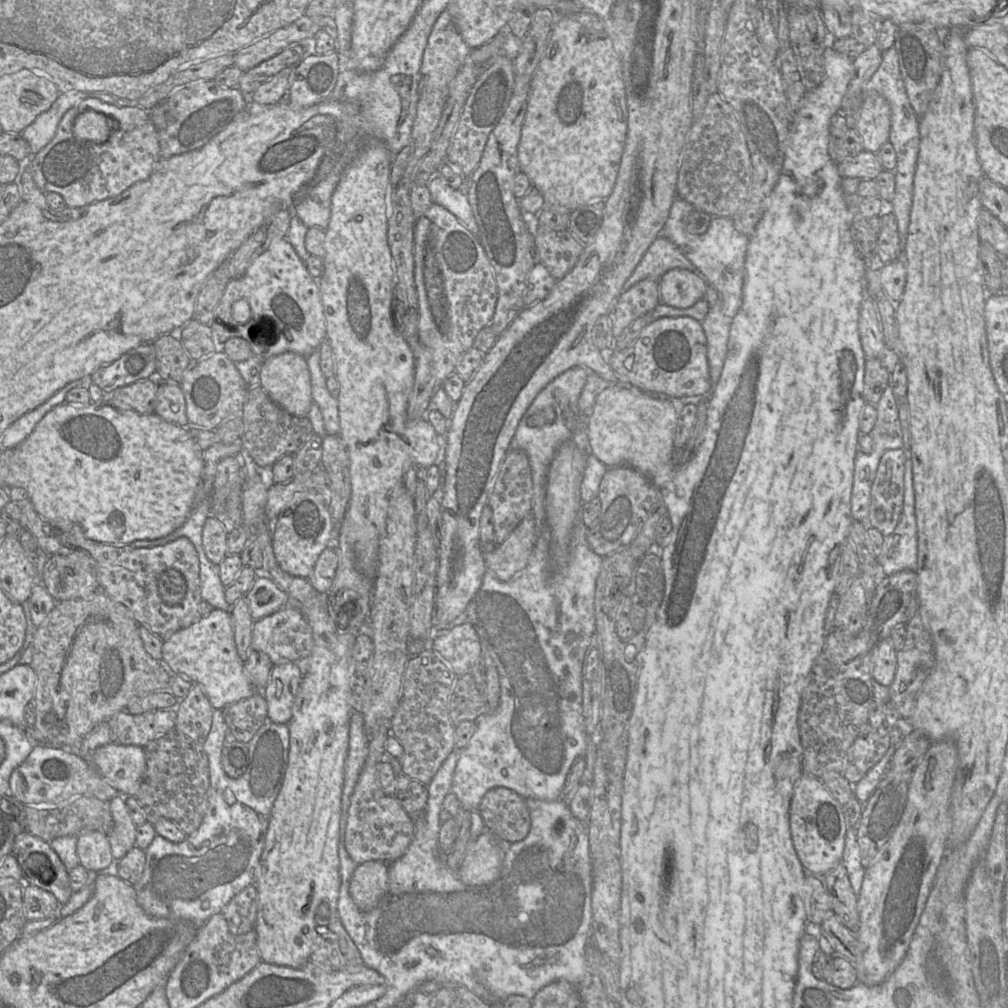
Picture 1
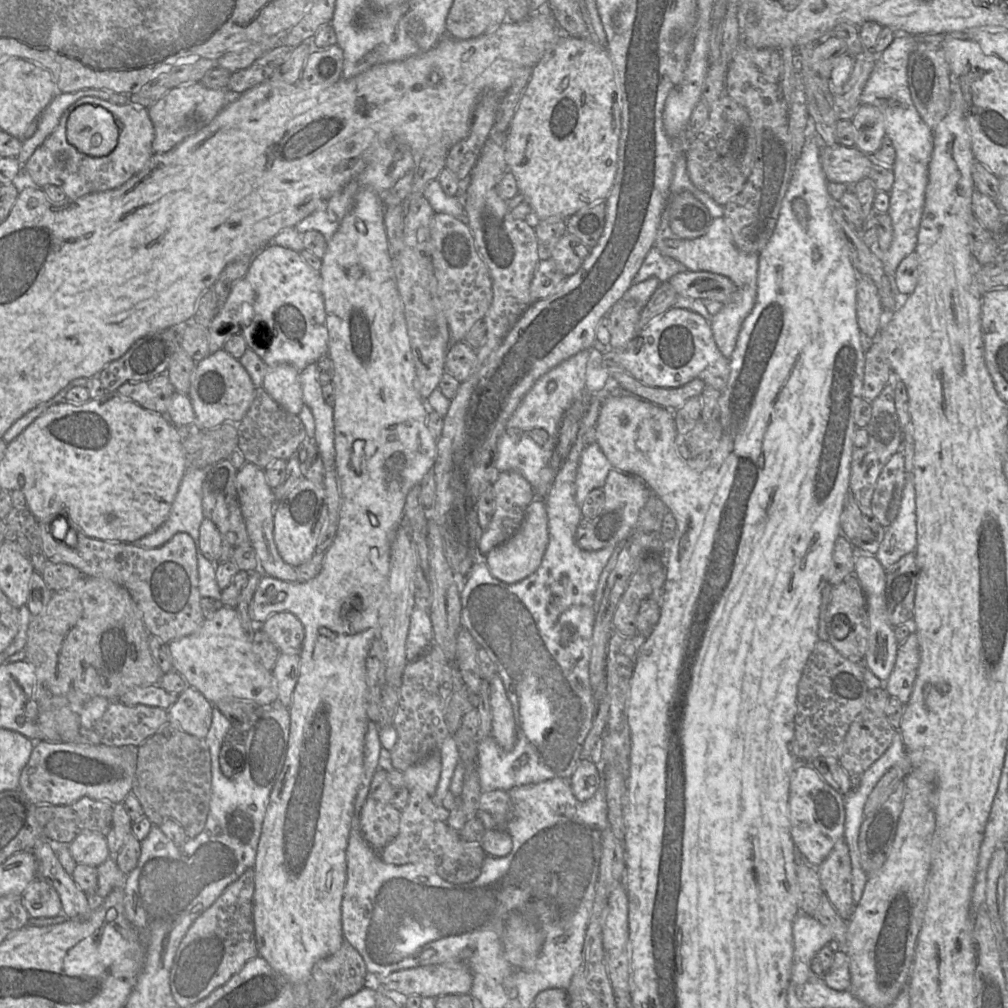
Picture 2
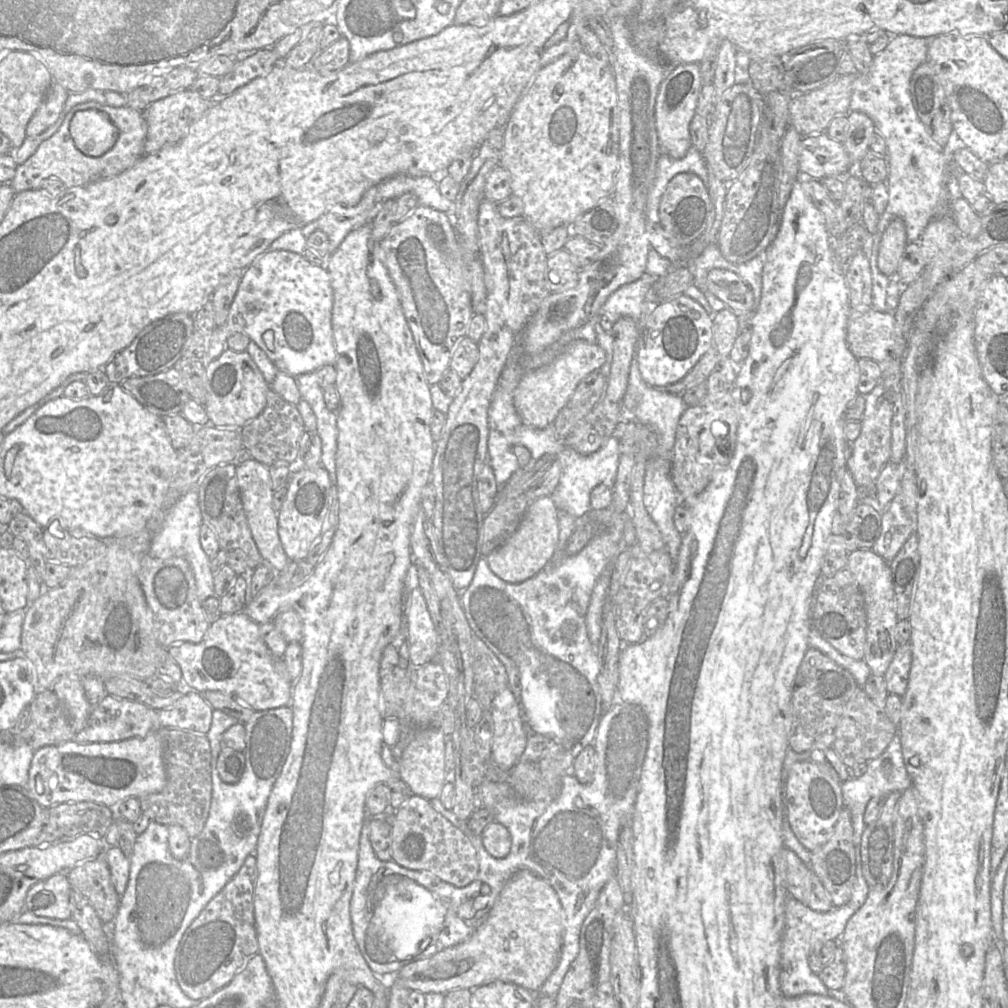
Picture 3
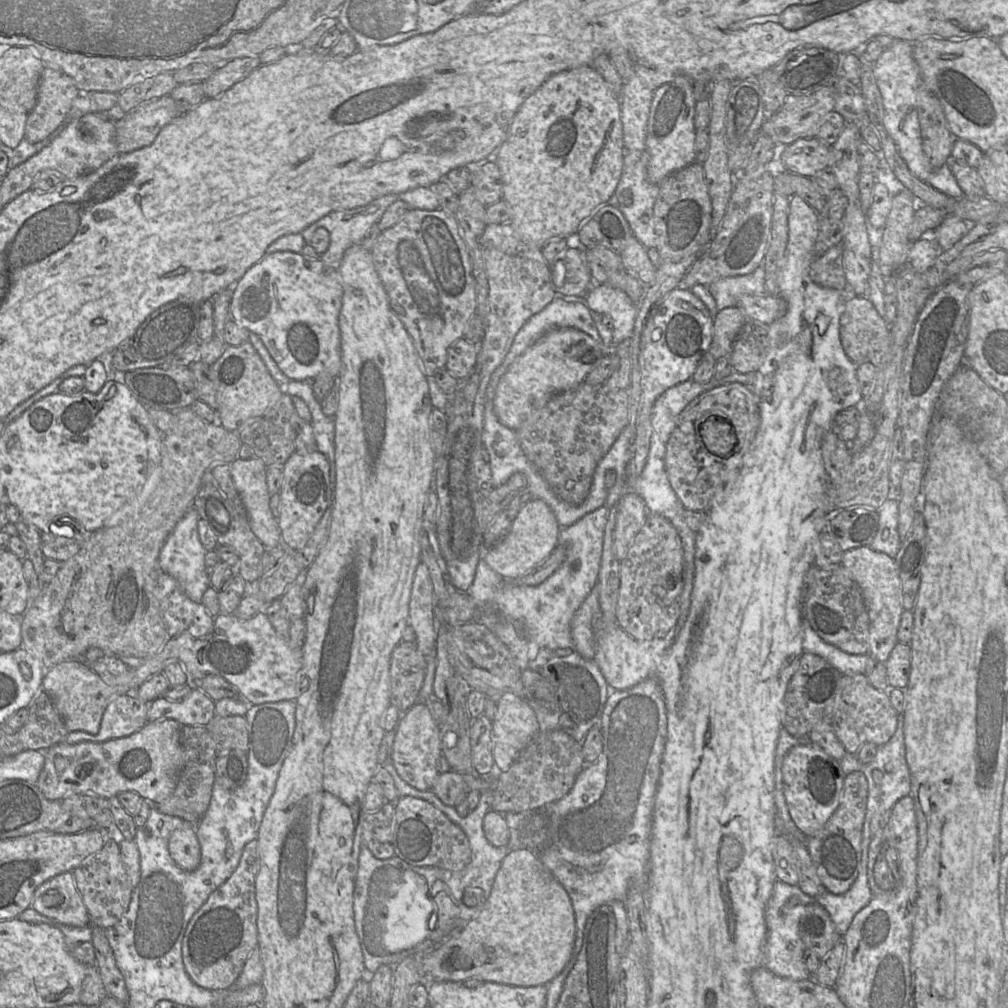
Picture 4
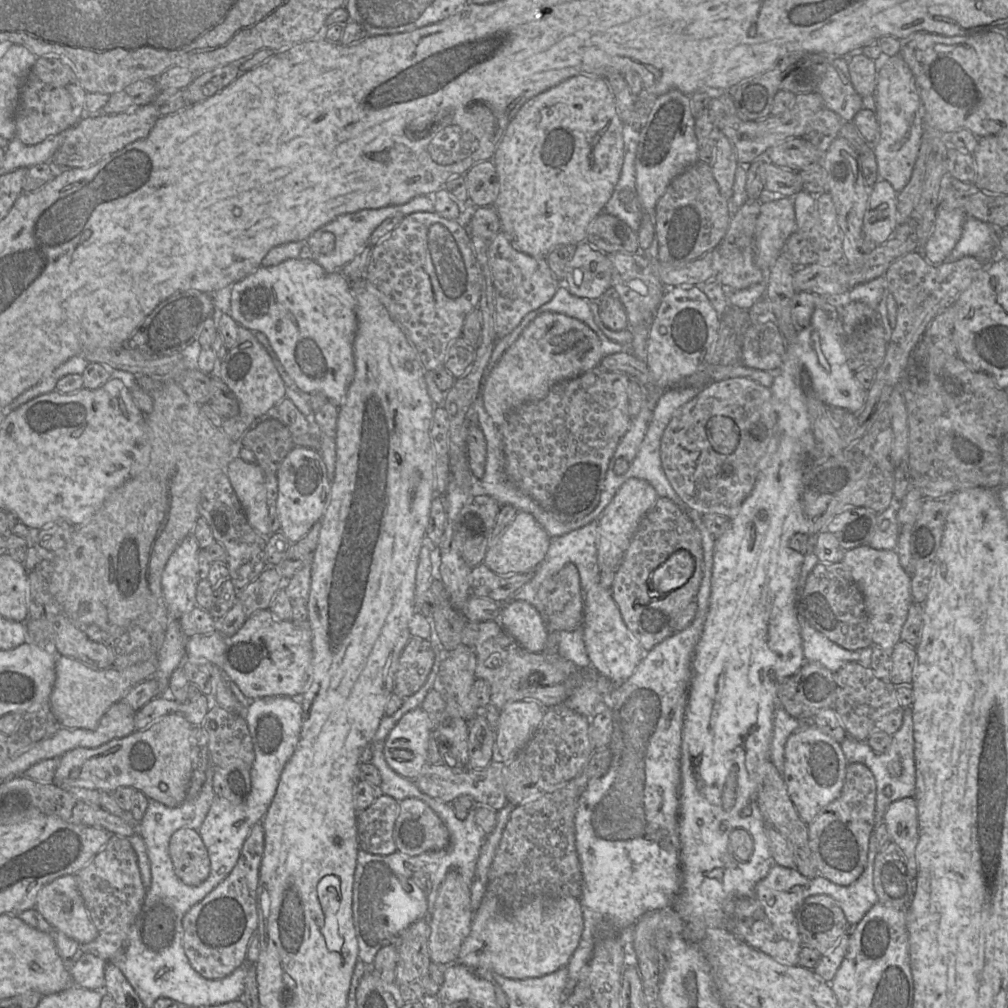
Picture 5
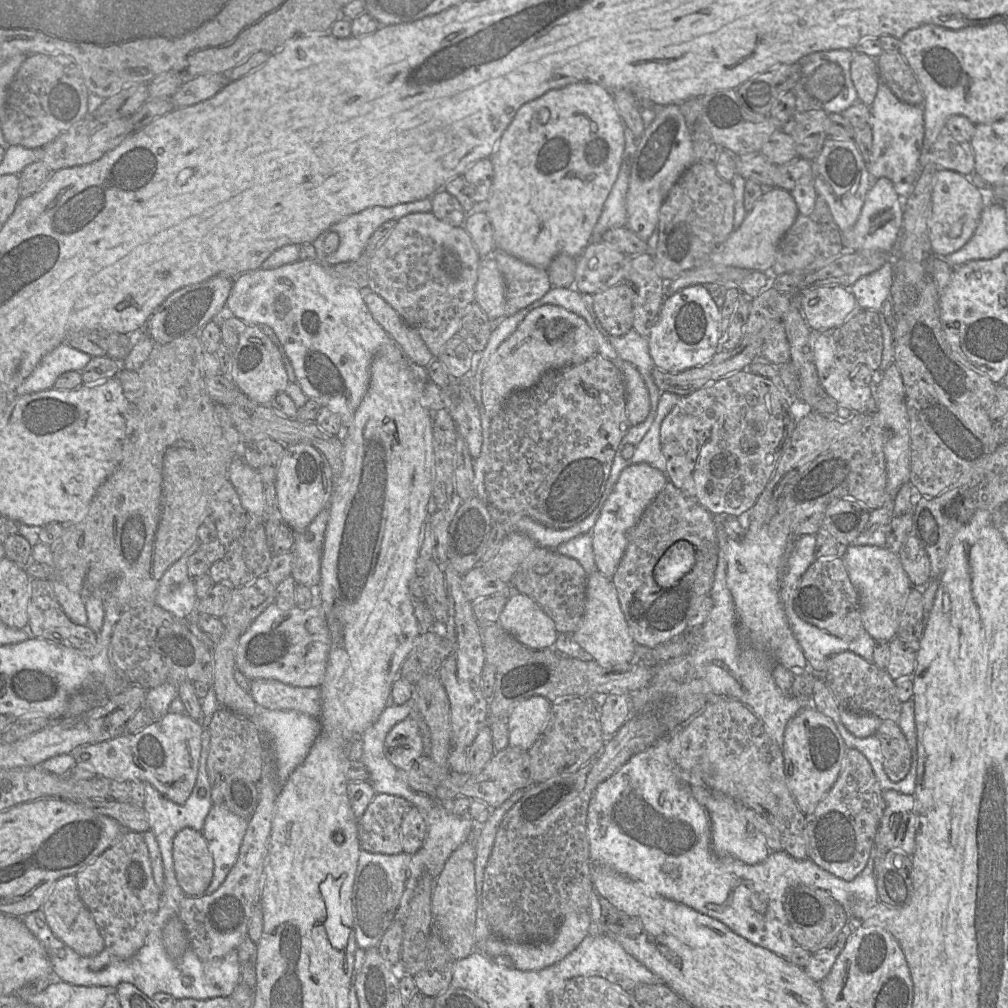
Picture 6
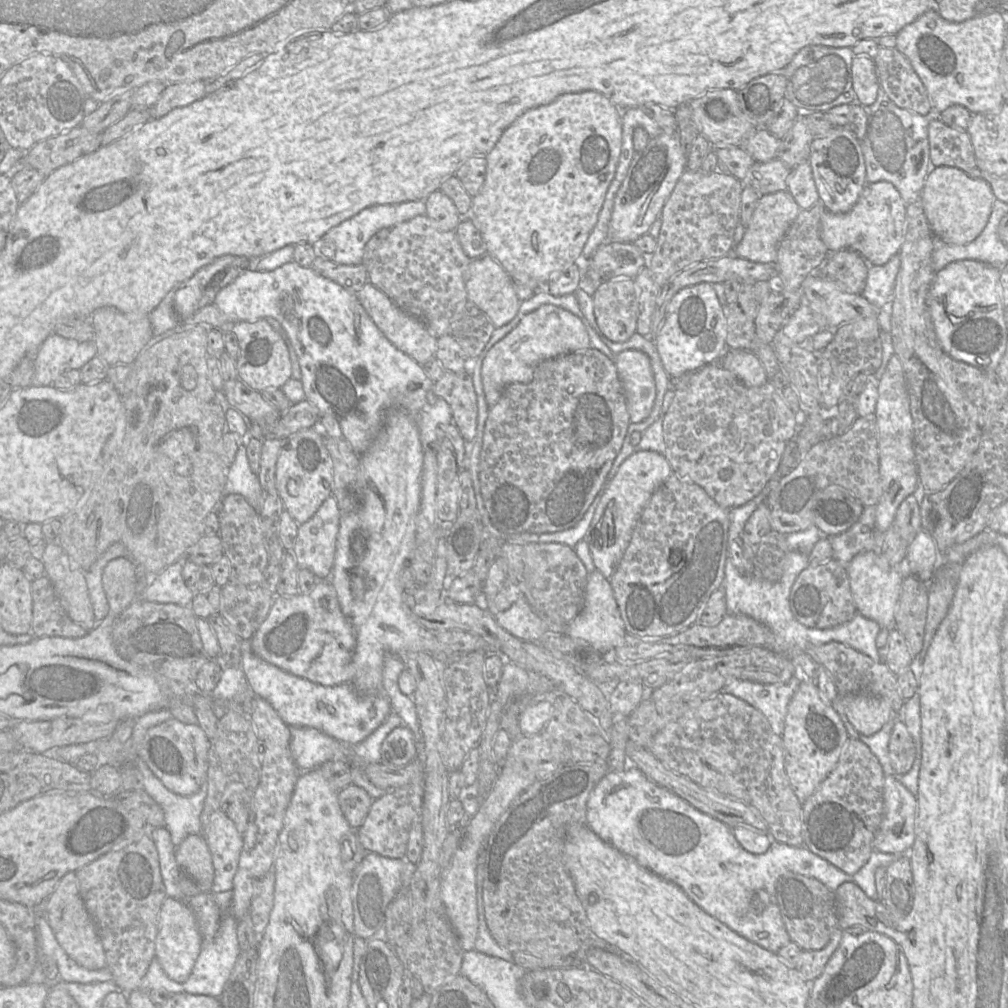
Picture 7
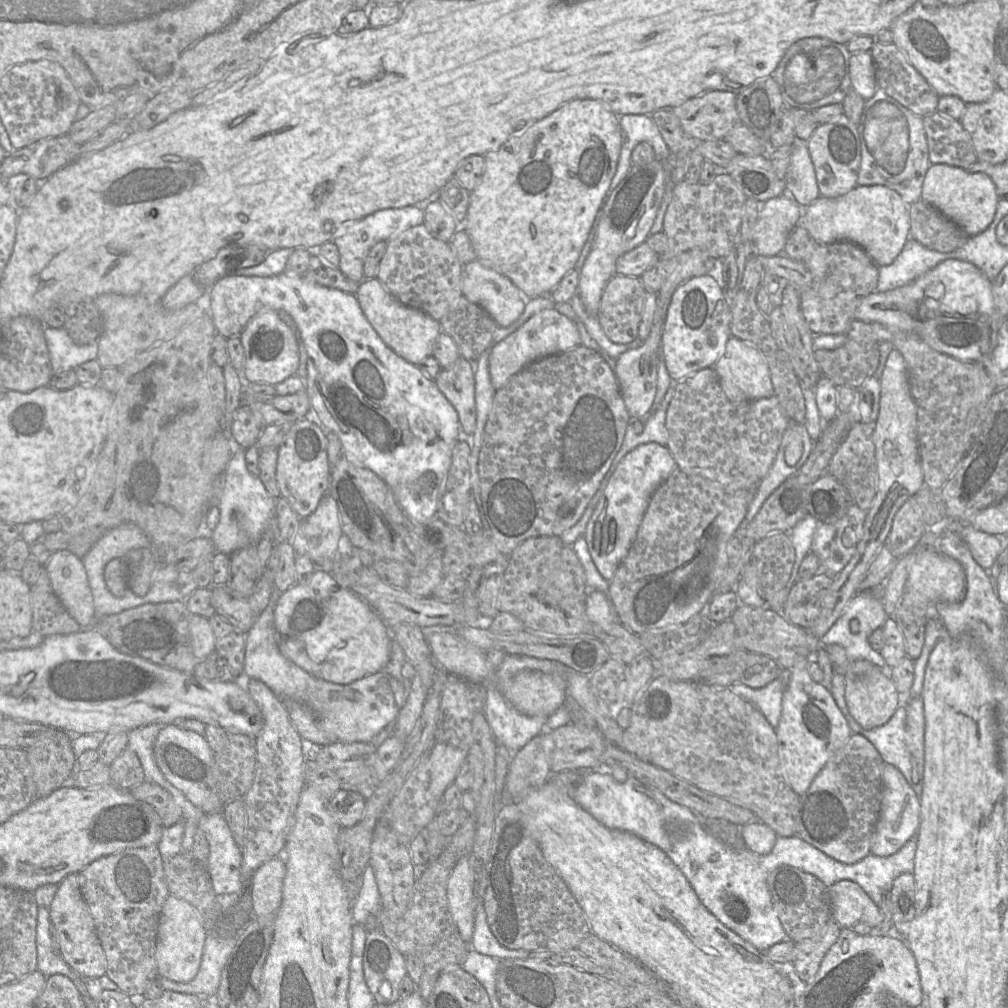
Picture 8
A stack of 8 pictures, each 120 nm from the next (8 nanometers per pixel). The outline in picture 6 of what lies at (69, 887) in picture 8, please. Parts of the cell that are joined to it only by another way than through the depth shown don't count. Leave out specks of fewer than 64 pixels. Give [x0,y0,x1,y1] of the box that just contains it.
[41,875,105,957]

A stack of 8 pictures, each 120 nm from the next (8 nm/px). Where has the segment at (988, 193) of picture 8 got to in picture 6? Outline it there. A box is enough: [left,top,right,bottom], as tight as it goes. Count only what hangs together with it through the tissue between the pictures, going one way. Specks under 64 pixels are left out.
[929,169,986,257]

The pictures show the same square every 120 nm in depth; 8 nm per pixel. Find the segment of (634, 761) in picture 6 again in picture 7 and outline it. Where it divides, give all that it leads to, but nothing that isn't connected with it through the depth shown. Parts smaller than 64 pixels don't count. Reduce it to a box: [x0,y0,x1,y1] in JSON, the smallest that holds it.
[586,766,908,953]

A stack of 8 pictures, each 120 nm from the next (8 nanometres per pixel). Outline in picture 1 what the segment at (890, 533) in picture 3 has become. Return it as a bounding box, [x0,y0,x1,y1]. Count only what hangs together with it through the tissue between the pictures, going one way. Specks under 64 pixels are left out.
[877,453,918,576]

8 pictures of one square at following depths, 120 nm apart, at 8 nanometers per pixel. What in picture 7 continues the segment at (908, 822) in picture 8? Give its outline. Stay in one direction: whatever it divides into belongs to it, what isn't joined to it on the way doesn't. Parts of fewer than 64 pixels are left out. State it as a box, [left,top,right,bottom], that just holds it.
[873,776,917,854]

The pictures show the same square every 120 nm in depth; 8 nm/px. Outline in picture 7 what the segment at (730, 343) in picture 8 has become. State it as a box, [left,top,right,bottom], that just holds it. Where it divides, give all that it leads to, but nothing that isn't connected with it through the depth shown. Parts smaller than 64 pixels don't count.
[718,349,768,386]

